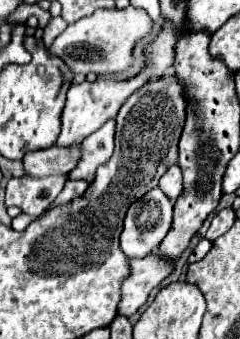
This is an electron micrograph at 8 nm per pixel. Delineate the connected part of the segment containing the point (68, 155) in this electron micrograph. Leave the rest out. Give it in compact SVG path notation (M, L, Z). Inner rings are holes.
M53 145L49 149L27 153L23 157L23 165L25 171L33 177L47 177L47 175L69 173L79 159L81 159L81 145L71 145L71 147Z

